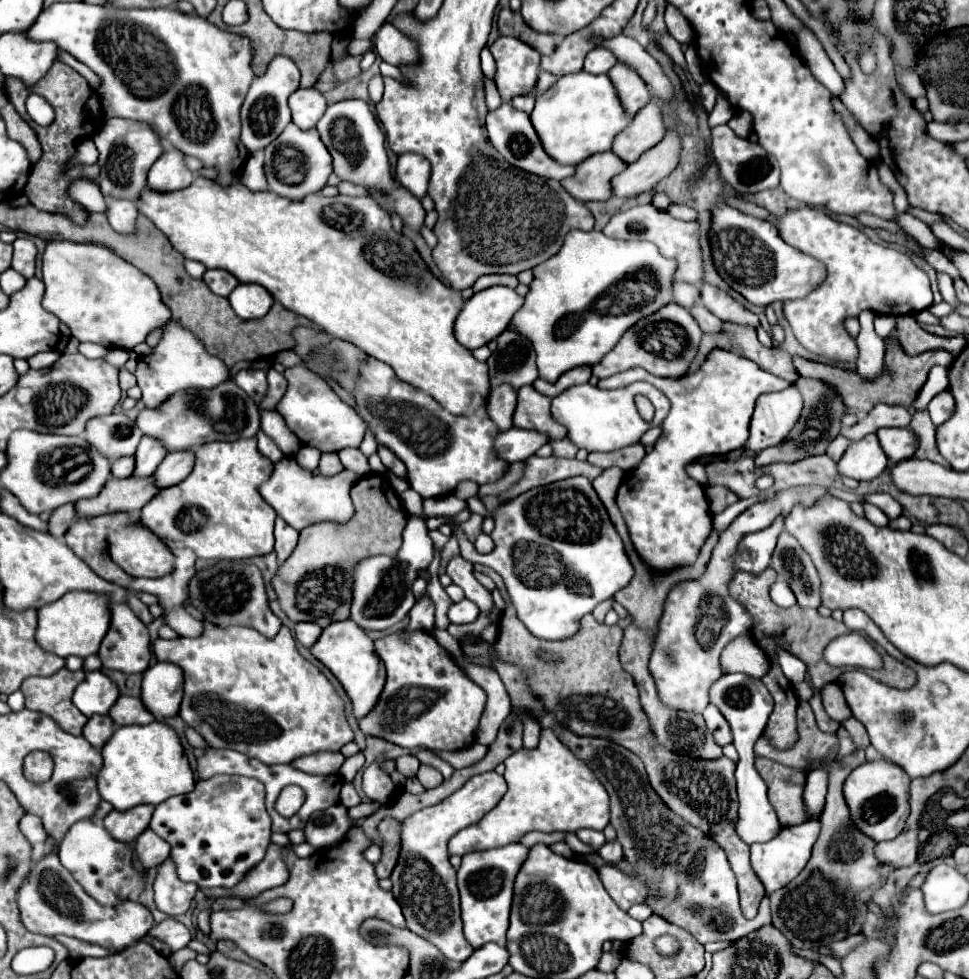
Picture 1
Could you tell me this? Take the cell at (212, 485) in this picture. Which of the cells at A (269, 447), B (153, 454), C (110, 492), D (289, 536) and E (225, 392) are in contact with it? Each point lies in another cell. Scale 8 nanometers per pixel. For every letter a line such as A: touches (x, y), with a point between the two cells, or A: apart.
A: touches (261, 452)
B: apart
C: touches (148, 501)
D: touches (273, 534)
E: touches (224, 440)

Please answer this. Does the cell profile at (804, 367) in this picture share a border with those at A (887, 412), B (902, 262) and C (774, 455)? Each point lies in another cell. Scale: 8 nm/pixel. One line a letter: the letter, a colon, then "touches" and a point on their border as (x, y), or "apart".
A: touches (887, 405)
B: touches (843, 368)
C: touches (827, 385)

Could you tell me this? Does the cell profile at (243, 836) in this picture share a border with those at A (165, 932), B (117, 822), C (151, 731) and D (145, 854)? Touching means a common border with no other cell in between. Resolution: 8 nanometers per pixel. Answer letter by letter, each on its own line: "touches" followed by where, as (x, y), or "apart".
A: apart
B: touches (151, 816)
C: touches (178, 795)
D: touches (162, 838)

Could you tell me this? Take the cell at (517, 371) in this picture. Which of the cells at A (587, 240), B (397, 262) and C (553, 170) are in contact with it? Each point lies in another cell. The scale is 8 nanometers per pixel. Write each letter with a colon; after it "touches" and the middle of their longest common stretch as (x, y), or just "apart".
A: touches (531, 347)
B: touches (488, 375)
C: apart

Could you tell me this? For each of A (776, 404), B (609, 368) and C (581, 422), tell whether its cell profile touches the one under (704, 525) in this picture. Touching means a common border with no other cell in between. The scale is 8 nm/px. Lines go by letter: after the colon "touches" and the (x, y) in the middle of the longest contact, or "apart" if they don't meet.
A: touches (754, 409)
B: touches (646, 370)
C: touches (649, 383)

